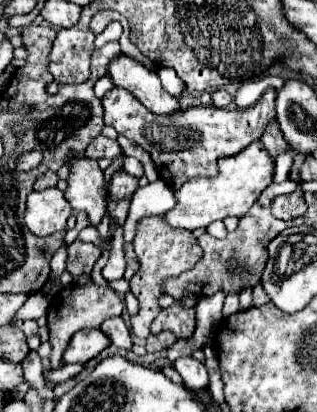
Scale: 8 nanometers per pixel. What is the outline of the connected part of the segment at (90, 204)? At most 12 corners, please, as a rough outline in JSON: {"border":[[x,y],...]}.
{"border":[[69,158],[65,198],[97,226],[105,214],[103,170]]}

